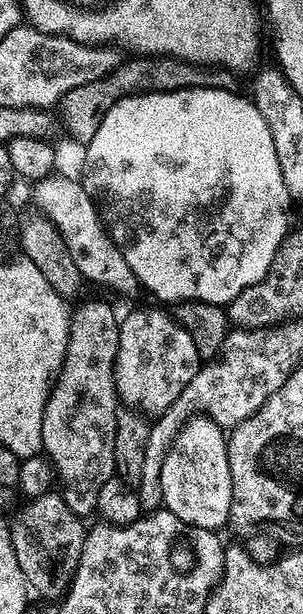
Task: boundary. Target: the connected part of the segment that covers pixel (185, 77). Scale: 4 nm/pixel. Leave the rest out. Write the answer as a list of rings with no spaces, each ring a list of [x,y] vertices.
[[[135,54],[132,60],[124,59],[105,78],[97,78],[97,82],[85,82],[85,86],[77,86],[77,90],[69,90],[57,105],[61,122],[67,126],[72,138],[79,146],[86,146],[97,134],[97,126],[101,126],[101,118],[117,102],[130,96],[140,96],[146,92],[176,92],[186,88],[216,88],[226,92],[239,92],[239,80],[230,68],[220,68],[213,64],[198,64],[182,60],[176,56],[157,56],[154,54]]]

